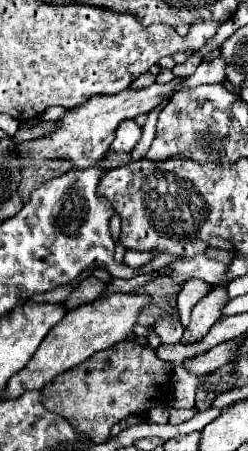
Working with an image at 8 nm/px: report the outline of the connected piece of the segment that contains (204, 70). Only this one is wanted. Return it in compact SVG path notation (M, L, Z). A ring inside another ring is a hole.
M220 56L208 64L200 64L192 76L182 78L184 88L198 86L198 84L224 84L224 82L226 82L224 60L220 60Z

